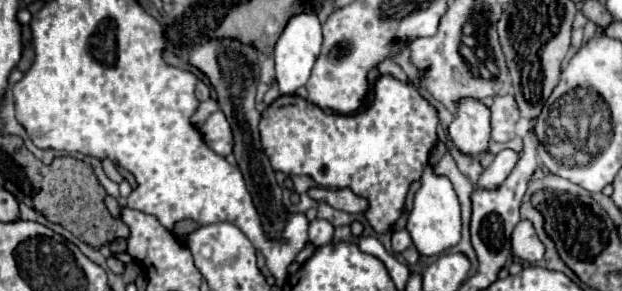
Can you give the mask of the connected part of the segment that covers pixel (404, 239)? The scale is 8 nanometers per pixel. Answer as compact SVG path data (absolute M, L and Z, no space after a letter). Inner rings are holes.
M407 230L393 232L393 250L395 250L395 252L403 252L403 250L407 250L411 244L413 244L413 240L411 240L411 236L409 236Z

